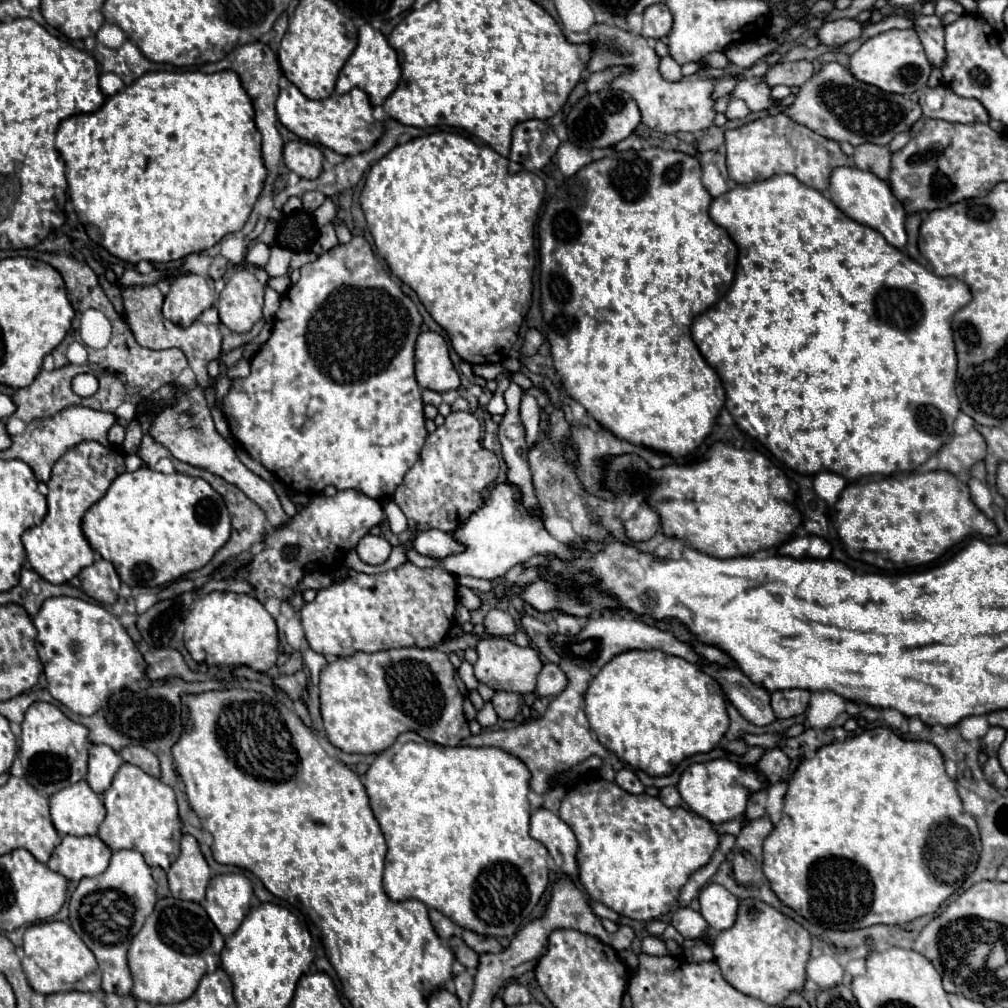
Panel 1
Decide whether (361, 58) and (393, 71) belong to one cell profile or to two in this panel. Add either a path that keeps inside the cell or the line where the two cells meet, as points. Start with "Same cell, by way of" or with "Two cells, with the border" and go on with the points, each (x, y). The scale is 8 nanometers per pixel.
Same cell, by way of (376, 62)

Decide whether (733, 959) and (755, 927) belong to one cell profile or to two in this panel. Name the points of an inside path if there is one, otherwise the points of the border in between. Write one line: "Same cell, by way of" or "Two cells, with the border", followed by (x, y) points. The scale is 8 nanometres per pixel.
Same cell, by way of (735, 957)

